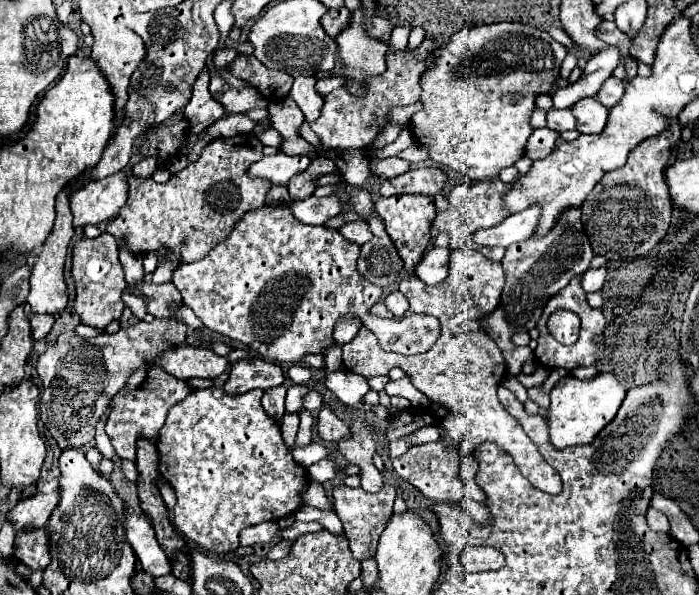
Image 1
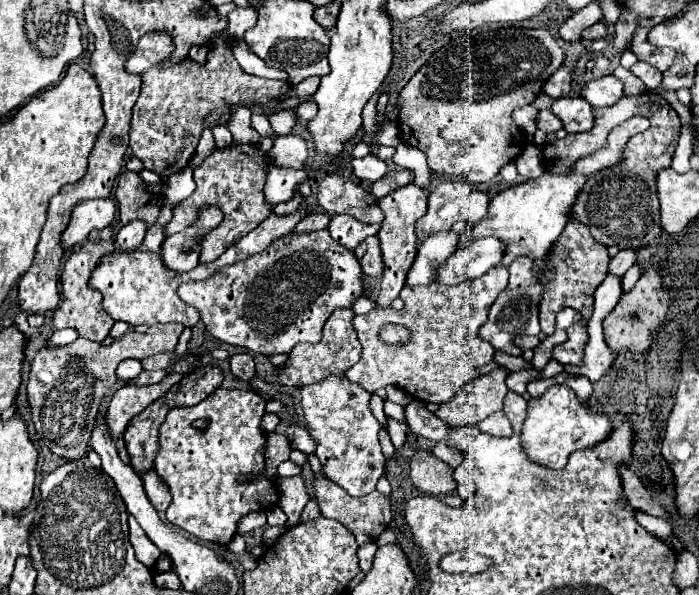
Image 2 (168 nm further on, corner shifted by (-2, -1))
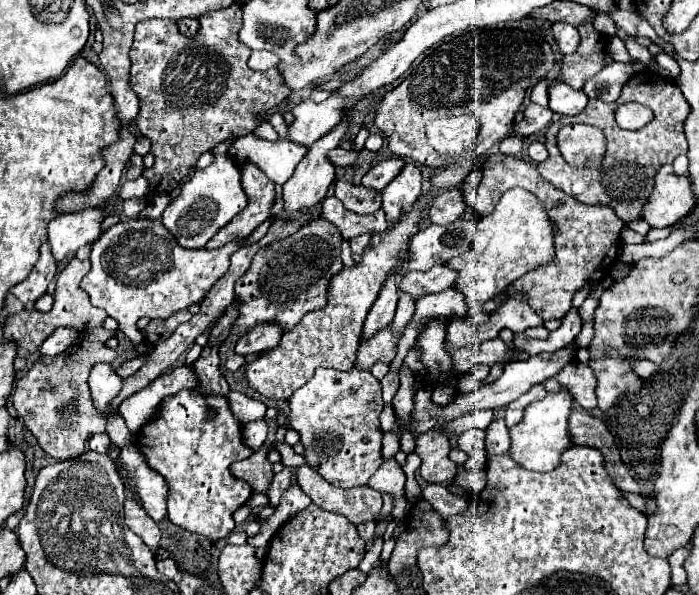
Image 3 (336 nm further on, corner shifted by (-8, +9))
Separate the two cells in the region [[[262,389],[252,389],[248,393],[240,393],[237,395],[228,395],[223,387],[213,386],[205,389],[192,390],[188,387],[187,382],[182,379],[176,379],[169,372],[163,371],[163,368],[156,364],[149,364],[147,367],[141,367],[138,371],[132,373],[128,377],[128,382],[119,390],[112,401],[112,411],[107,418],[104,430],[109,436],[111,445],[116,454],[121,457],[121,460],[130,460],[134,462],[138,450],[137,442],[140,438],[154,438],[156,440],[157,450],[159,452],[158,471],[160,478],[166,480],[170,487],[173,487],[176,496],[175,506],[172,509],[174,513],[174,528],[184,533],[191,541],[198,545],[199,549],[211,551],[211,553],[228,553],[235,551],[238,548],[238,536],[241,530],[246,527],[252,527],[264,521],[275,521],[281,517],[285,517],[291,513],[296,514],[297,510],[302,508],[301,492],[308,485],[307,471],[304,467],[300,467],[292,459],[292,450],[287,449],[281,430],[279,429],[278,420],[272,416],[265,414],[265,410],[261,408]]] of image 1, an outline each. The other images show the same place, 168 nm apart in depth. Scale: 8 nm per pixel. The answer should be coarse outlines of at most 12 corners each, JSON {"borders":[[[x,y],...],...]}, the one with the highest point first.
{"borders":[[[156,364],[113,396],[104,428],[121,460],[158,438],[191,391]],[[262,389],[192,390],[156,438],[174,528],[228,553],[302,508]]]}

